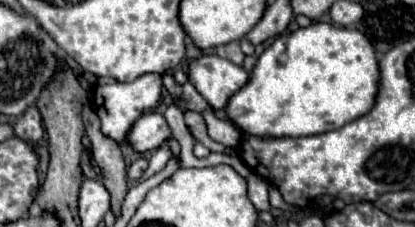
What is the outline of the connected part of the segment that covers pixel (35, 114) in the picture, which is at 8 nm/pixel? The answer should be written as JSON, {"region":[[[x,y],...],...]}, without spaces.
{"region":[[[30,106],[20,118],[18,118],[18,138],[28,142],[38,142],[44,136],[42,116],[36,106]]]}

